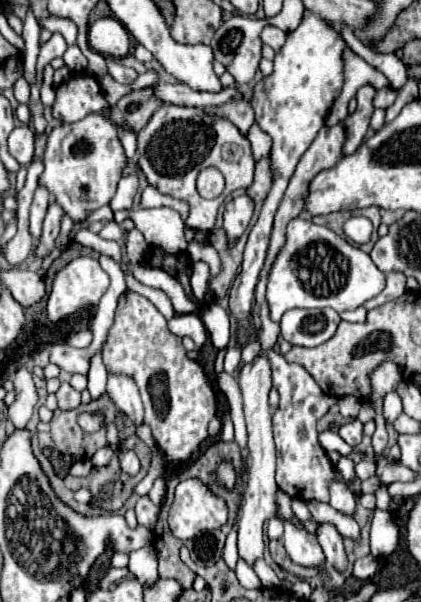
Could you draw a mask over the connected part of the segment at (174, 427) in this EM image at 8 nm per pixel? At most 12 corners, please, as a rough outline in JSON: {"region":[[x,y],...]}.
{"region":[[132,290],[102,350],[134,376],[166,468],[208,436],[214,394],[166,318]]}

